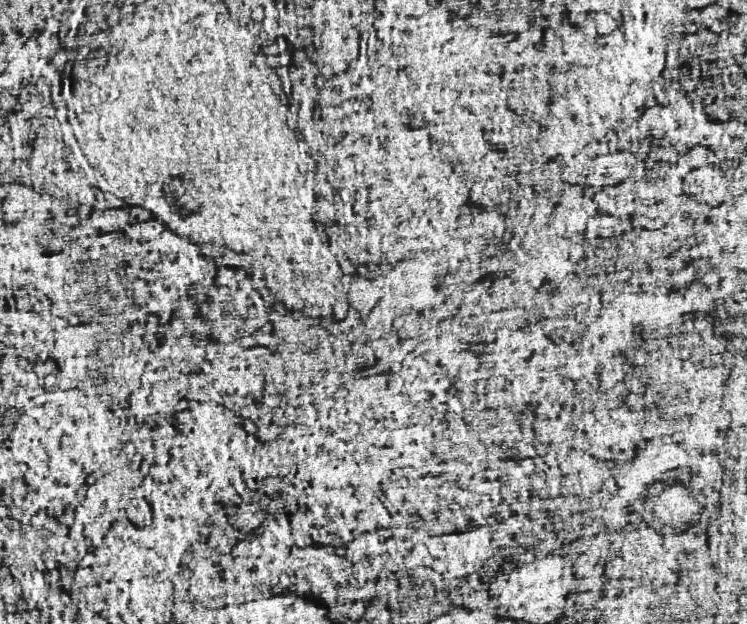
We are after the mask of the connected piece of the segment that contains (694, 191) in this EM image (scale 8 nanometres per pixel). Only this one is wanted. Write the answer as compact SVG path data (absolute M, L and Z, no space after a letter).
M701 165L689 171L683 179L683 193L711 207L719 205L729 193L729 175L717 167Z

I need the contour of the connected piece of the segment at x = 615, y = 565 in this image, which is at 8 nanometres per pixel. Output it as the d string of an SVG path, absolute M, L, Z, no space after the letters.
M613 555L605 567L603 567L603 575L607 579L621 579L621 577L627 577L627 571L625 571L625 563L619 555Z

